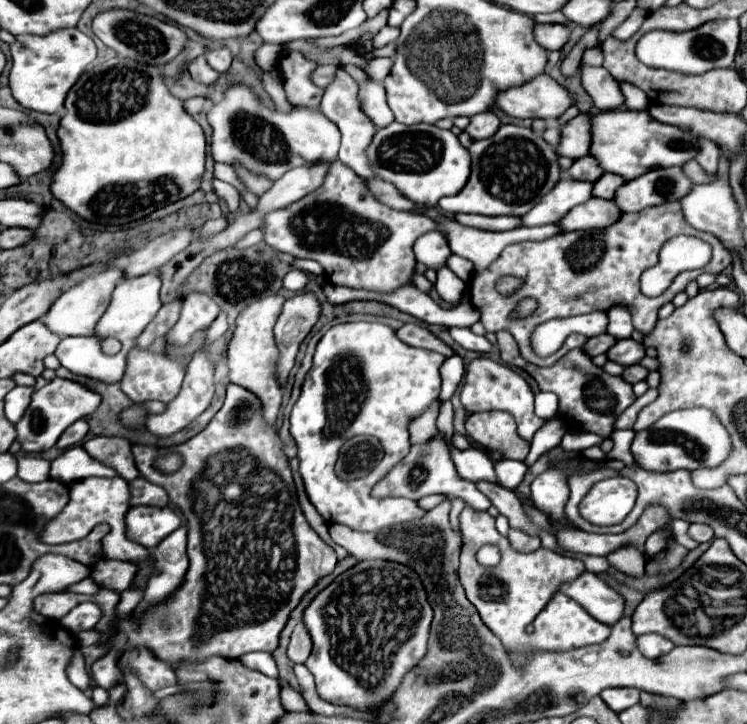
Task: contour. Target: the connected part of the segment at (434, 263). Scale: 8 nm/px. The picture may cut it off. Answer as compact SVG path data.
M429 231L427 235L421 235L415 245L413 245L413 253L415 259L425 263L431 269L437 269L441 265L445 265L447 257L451 255L451 249L447 245L447 239L441 231Z

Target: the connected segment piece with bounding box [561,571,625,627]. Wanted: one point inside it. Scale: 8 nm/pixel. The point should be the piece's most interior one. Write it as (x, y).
(605, 604)

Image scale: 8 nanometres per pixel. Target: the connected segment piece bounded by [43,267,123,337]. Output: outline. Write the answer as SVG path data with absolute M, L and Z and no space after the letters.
M113 267L113 269L105 269L101 273L95 273L93 277L87 277L79 285L73 285L69 291L61 293L55 299L55 303L49 307L49 311L43 317L45 327L49 327L49 331L53 331L59 337L95 335L97 319L101 319L101 315L105 313L105 307L109 305L109 297L113 293L113 287L117 285L117 281L121 277L123 277L123 271L117 269L117 267Z

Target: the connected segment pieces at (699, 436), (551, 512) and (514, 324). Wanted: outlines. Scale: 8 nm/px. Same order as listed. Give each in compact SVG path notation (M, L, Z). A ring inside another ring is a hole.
M691 407L667 413L651 429L637 433L631 453L635 461L649 471L693 471L701 467L719 467L731 453L731 437L713 411L705 407Z
M547 469L531 485L531 499L553 519L563 519L565 499L569 497L569 487L565 483L567 477L567 471Z
M663 203L661 207L649 207L639 213L623 213L623 217L603 231L571 231L571 233L559 233L545 241L523 241L507 245L501 255L483 271L475 271L469 281L469 295L471 303L481 313L481 323L487 331L509 331L515 341L519 343L521 355L535 363L549 367L559 357L563 357L567 351L581 347L585 343L583 335L569 335L559 351L555 351L551 357L539 357L531 347L531 333L537 325L549 319L563 319L571 315L583 315L589 311L607 311L615 305L633 307L633 325L643 335L647 335L655 323L657 323L657 311L661 305L669 303L679 291L685 289L685 285L701 273L721 273L725 267L731 265L731 253L721 247L721 241L713 235L705 235L693 227L689 227L681 203ZM675 235L693 235L703 241L707 241L713 247L713 259L701 269L701 271L683 271L679 273L669 289L661 293L659 297L645 297L639 289L639 277L645 269L657 265L659 261L659 249L663 243ZM501 277L519 277L523 279L523 285L511 293L503 295L497 291L497 281ZM523 297L535 297L539 301L537 311L527 319L511 319L511 311Z

